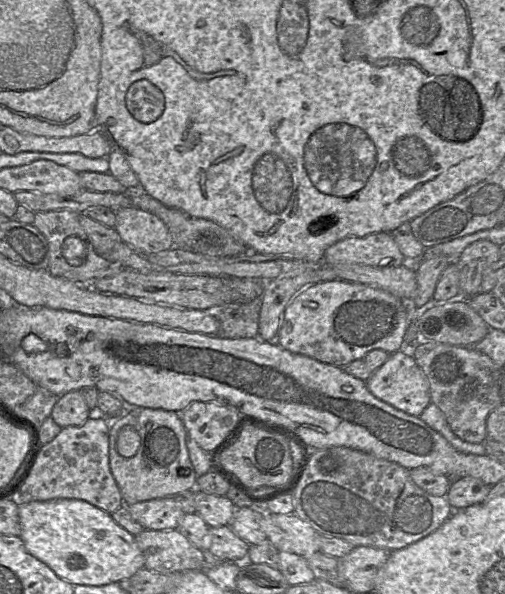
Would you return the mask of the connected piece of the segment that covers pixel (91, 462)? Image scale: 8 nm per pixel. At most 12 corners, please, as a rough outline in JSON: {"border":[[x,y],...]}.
{"border":[[92,413],[41,446],[19,501],[123,506],[109,424]]}

